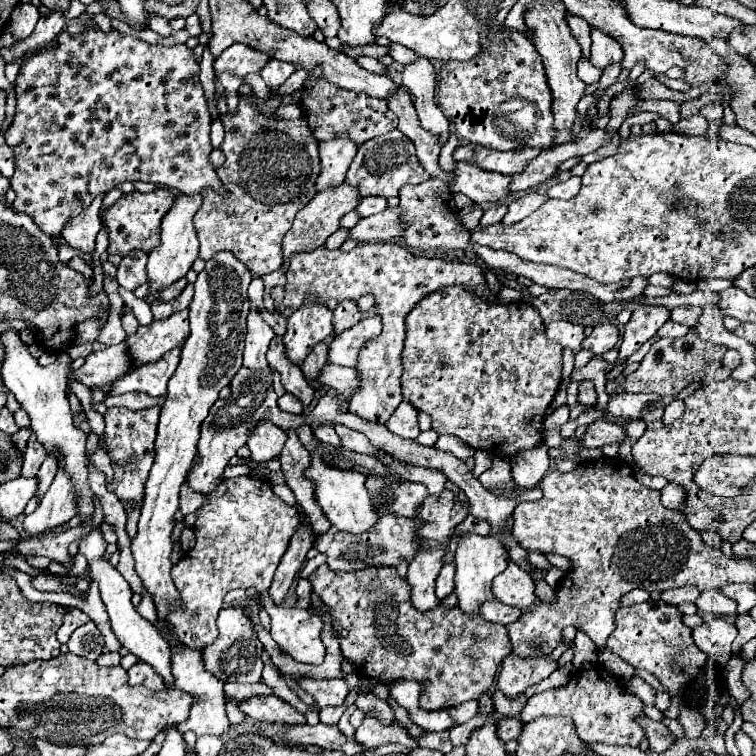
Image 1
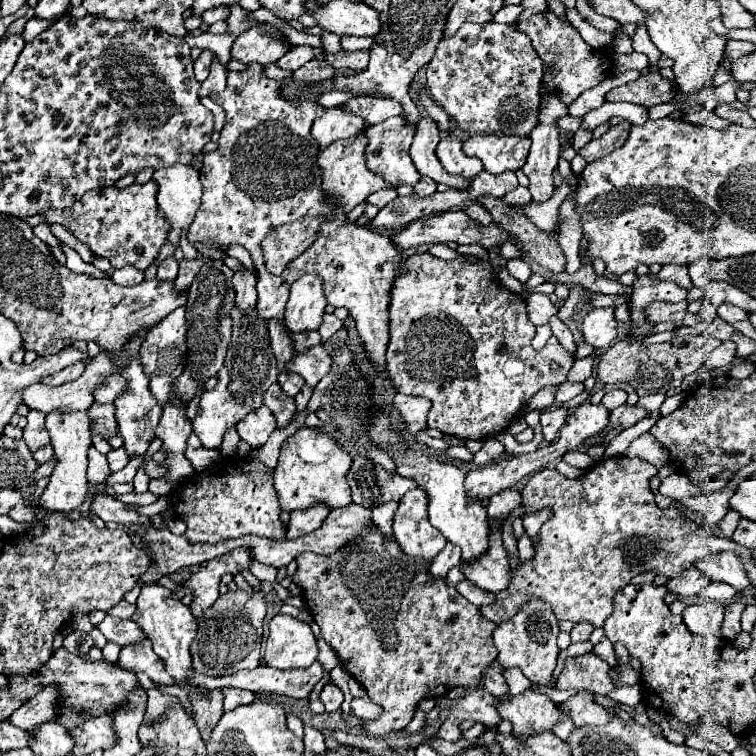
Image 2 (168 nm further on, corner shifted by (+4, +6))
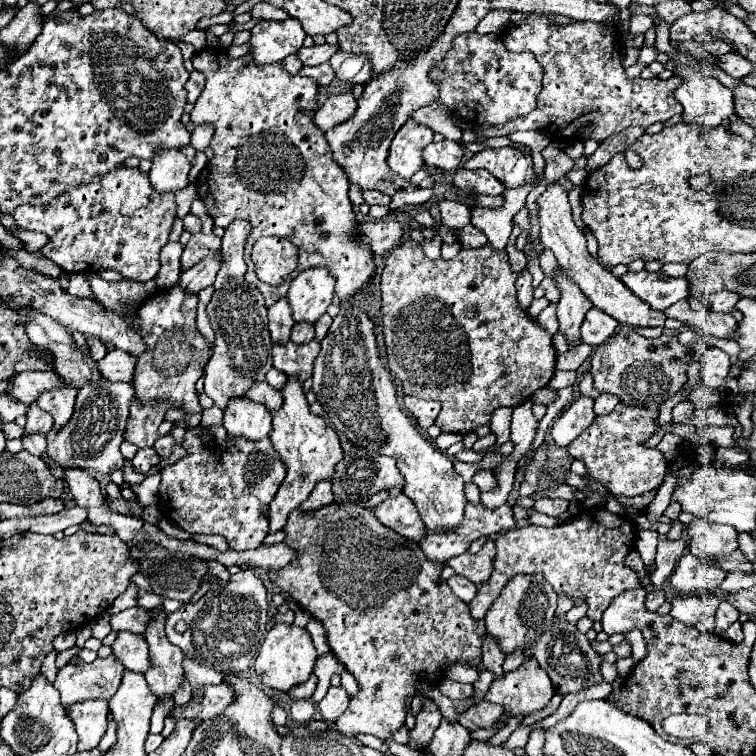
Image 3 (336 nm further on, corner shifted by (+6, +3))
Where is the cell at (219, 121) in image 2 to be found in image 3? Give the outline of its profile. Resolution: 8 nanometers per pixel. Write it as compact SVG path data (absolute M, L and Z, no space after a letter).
M200 124L192 130L192 144L190 146L196 150L206 150L212 136L214 136L214 126L212 124Z

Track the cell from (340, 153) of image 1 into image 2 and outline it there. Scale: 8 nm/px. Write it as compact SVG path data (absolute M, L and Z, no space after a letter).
M332 107L332 109L326 109L326 113L314 121L312 137L318 141L320 149L326 149L334 141L358 135L362 127L364 127L362 117L342 107Z

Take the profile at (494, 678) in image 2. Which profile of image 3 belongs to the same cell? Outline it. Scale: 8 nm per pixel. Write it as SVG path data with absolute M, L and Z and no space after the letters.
M486 636L486 642L484 642L484 648L482 648L482 666L484 670L492 672L494 678L502 678L504 670L502 670L502 664L504 664L504 652L500 652L500 648L496 648L496 642L492 640L492 636Z

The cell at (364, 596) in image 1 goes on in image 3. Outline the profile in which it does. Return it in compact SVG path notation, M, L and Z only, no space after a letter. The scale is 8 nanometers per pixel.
M330 504L330 506L324 506L324 508L318 508L316 512L292 512L292 516L288 516L288 536L286 536L286 542L292 544L292 548L298 550L298 544L300 544L300 556L296 560L292 560L292 564L276 570L276 572L270 572L270 580L280 586L282 592L288 592L312 618L320 620L324 630L326 630L326 636L328 636L328 644L330 644L330 650L332 654L344 664L344 668L356 678L356 682L360 684L360 692L350 700L350 706L346 708L346 712L334 722L338 732L344 734L344 736L358 736L358 734L372 734L372 736L378 736L382 740L390 738L396 730L400 730L404 726L404 720L406 720L406 712L408 712L408 702L416 696L416 690L422 686L422 684L430 684L430 686L440 686L442 680L446 678L446 672L448 668L454 664L454 662L462 662L466 666L478 666L482 662L482 644L484 644L484 636L486 636L486 628L484 628L484 622L482 620L472 620L470 616L470 608L468 604L464 604L460 598L456 598L452 594L452 590L448 588L446 580L442 580L440 576L440 570L442 570L442 564L432 564L432 560L428 560L424 556L424 552L420 550L420 546L416 542L410 542L410 540L404 540L404 536L388 530L374 514L372 510L368 508L362 508L358 504Z

